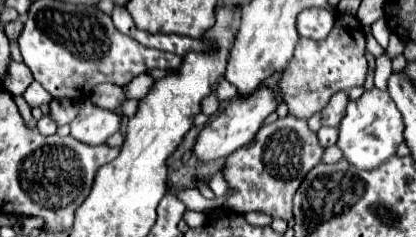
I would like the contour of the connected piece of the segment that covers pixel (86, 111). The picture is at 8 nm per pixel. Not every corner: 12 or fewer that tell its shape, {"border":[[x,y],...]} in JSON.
{"border":[[86,99],[71,122],[71,136],[105,144],[121,116]]}

